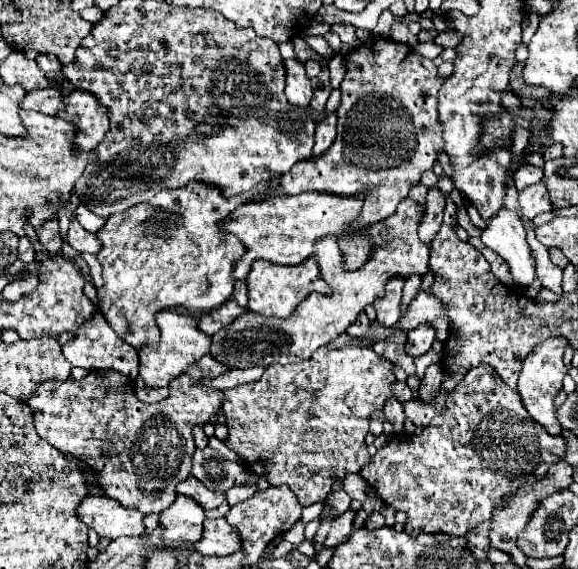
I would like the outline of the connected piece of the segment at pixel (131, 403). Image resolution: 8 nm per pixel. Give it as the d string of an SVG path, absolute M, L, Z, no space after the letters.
M207 354L197 360L197 364L189 368L189 372L175 378L169 384L169 396L157 404L143 404L135 396L133 382L125 374L115 370L93 370L81 382L75 382L71 378L65 382L43 382L37 388L35 396L27 400L27 404L33 410L37 434L63 454L73 454L89 464L97 472L99 484L109 498L121 502L127 508L137 508L143 514L163 512L177 498L175 486L191 476L193 454L197 450L193 442L193 428L205 426L223 404L223 390L207 388L201 384L201 380L217 378L229 370L231 368L225 368L221 362L211 360L211 356Z

